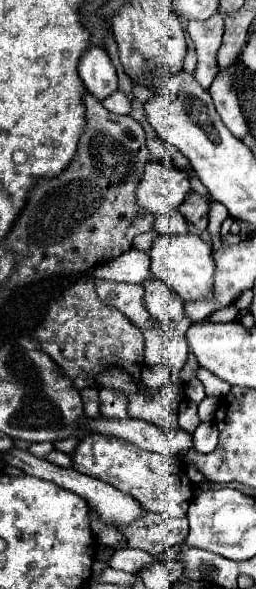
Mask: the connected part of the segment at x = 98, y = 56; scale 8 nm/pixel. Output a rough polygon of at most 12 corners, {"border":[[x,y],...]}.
{"border":[[103,47],[79,59],[79,77],[103,101],[117,91],[117,73]]}

